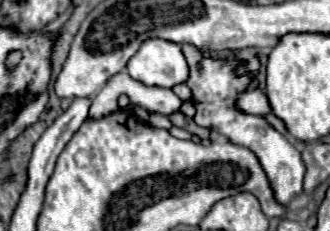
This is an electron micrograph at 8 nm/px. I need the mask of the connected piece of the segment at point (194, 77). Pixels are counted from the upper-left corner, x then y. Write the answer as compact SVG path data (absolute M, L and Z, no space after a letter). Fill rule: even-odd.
M184 46L182 52L190 64L190 78L186 84L190 86L192 100L196 104L196 116L194 116L196 124L206 126L206 128L216 128L230 142L250 148L256 154L256 158L260 160L260 166L264 168L264 172L270 180L274 198L278 200L278 204L288 206L298 194L302 194L302 180L306 174L306 168L304 168L298 148L294 148L294 144L288 138L284 138L280 132L276 132L262 116L242 114L234 108L236 94L244 92L248 86L246 76L236 78L236 74L234 74L236 62L234 60L228 60L228 62L210 60L210 58L200 56L200 52L192 46ZM200 66L202 66L202 70L200 70Z

